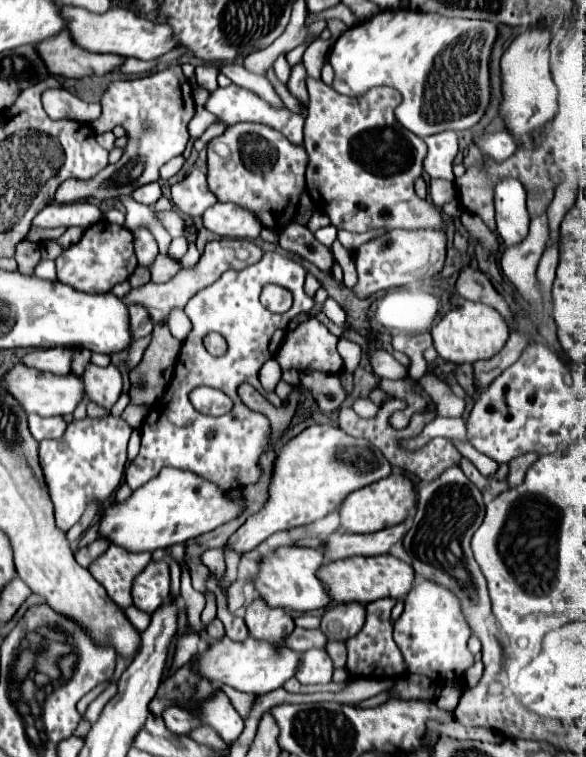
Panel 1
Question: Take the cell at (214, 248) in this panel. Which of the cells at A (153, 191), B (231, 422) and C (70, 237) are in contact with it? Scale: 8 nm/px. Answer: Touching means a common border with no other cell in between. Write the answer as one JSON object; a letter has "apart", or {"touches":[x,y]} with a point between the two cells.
{"A":"apart","B":{"touches":[221,275]},"C":"apart"}

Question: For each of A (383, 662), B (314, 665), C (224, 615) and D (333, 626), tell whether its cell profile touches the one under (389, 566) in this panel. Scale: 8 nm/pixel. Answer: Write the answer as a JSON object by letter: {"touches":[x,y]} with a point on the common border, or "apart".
{"A":{"touches":[382,598]},"B":"apart","C":"apart","D":{"touches":[349,601]}}

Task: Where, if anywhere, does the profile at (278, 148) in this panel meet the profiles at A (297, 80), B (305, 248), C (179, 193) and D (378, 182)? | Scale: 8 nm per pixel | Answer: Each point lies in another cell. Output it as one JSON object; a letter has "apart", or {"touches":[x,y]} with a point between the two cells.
{"A":"apart","B":{"touches":[288,226]},"C":{"touches":[211,190]},"D":{"touches":[306,166]}}

